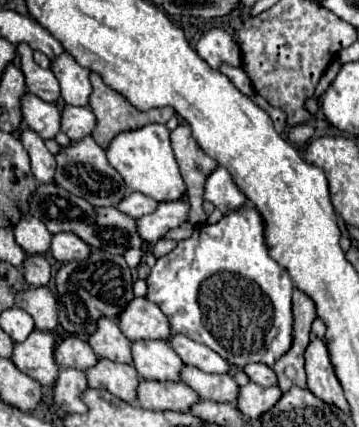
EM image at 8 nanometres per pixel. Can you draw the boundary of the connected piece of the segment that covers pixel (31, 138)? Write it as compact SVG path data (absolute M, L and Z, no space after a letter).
M24 129L20 133L20 141L26 147L30 161L32 161L32 173L38 183L52 183L56 185L56 157L46 149L44 141L32 131Z

